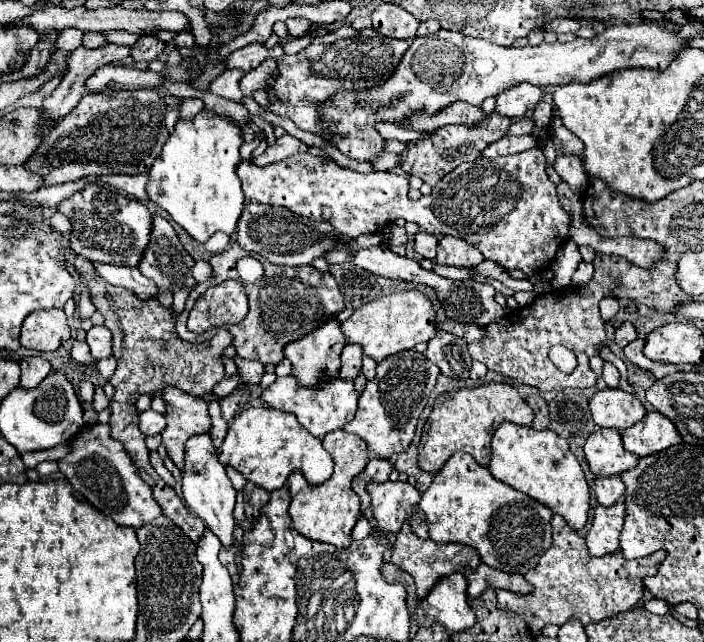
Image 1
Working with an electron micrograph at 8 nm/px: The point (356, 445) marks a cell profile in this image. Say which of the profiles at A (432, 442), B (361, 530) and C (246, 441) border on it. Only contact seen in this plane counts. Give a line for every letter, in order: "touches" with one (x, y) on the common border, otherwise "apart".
A: apart
B: touches (354, 525)
C: touches (305, 476)

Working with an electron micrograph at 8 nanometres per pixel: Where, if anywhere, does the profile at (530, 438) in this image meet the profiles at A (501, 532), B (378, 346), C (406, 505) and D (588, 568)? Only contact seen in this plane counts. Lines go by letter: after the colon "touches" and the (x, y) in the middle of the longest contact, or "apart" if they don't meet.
A: touches (519, 490)
B: apart
C: apart
D: touches (565, 521)

